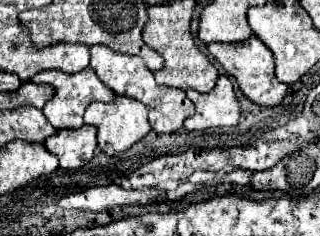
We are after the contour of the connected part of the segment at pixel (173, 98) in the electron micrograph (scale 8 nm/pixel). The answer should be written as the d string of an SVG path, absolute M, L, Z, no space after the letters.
M92 47L90 55L92 55L90 67L96 71L98 79L106 87L110 87L116 95L130 97L130 99L136 99L136 101L142 101L144 105L148 105L150 127L156 133L176 133L178 129L182 129L182 123L194 115L194 103L186 97L186 93L180 89L170 89L166 85L158 85L152 71L146 69L146 65L140 57L118 55L118 53L110 51L108 47Z

